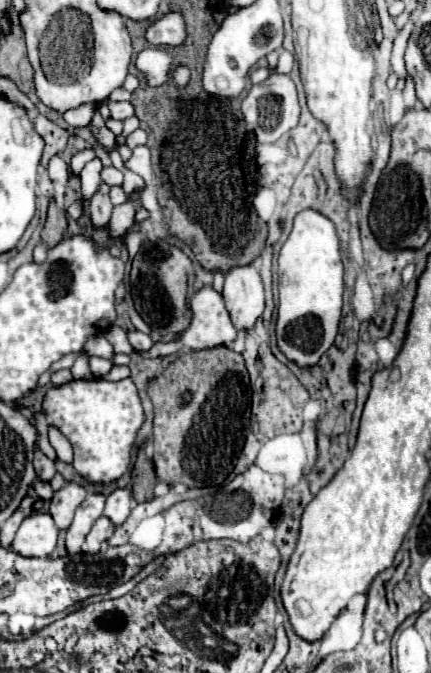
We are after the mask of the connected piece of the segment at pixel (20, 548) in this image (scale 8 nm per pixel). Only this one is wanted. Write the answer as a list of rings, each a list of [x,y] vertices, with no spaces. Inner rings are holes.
[[[33,513],[21,523],[11,551],[21,557],[49,557],[57,545],[57,533],[49,513]]]

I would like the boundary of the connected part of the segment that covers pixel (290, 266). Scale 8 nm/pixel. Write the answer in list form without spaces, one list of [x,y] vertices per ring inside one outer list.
[[[299,211],[293,223],[293,231],[279,253],[279,317],[277,317],[277,345],[299,367],[317,365],[319,357],[333,345],[343,297],[343,263],[339,253],[339,237],[329,217],[319,211]]]

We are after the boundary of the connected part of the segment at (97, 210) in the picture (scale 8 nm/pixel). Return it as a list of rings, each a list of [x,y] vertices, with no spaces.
[[[101,185],[101,189],[93,195],[89,211],[91,211],[91,223],[95,229],[105,229],[111,217],[111,201],[109,201],[109,185]]]

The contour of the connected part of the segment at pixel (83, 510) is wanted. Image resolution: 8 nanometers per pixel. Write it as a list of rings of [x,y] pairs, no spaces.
[[[87,495],[87,499],[79,505],[71,527],[67,529],[67,541],[65,541],[67,555],[81,553],[81,545],[85,543],[85,537],[93,527],[93,521],[97,521],[103,515],[105,499],[107,499],[105,495]]]

